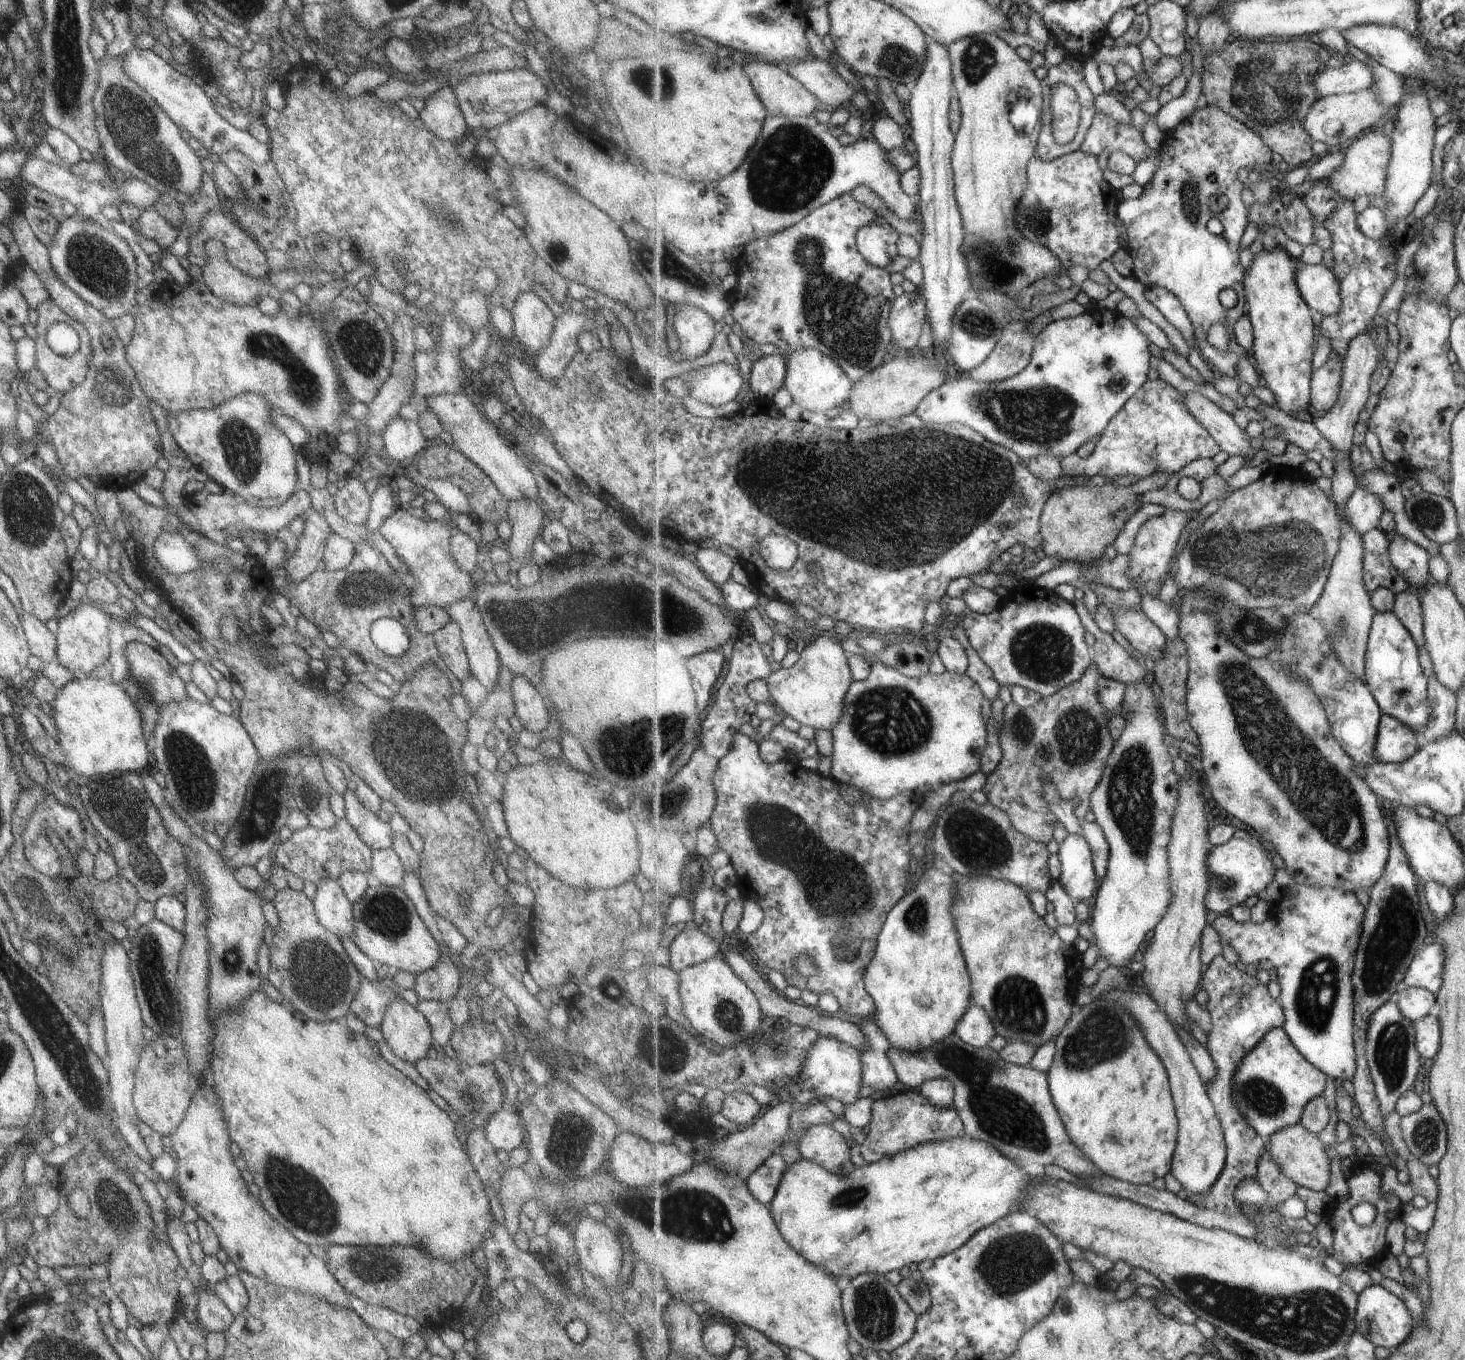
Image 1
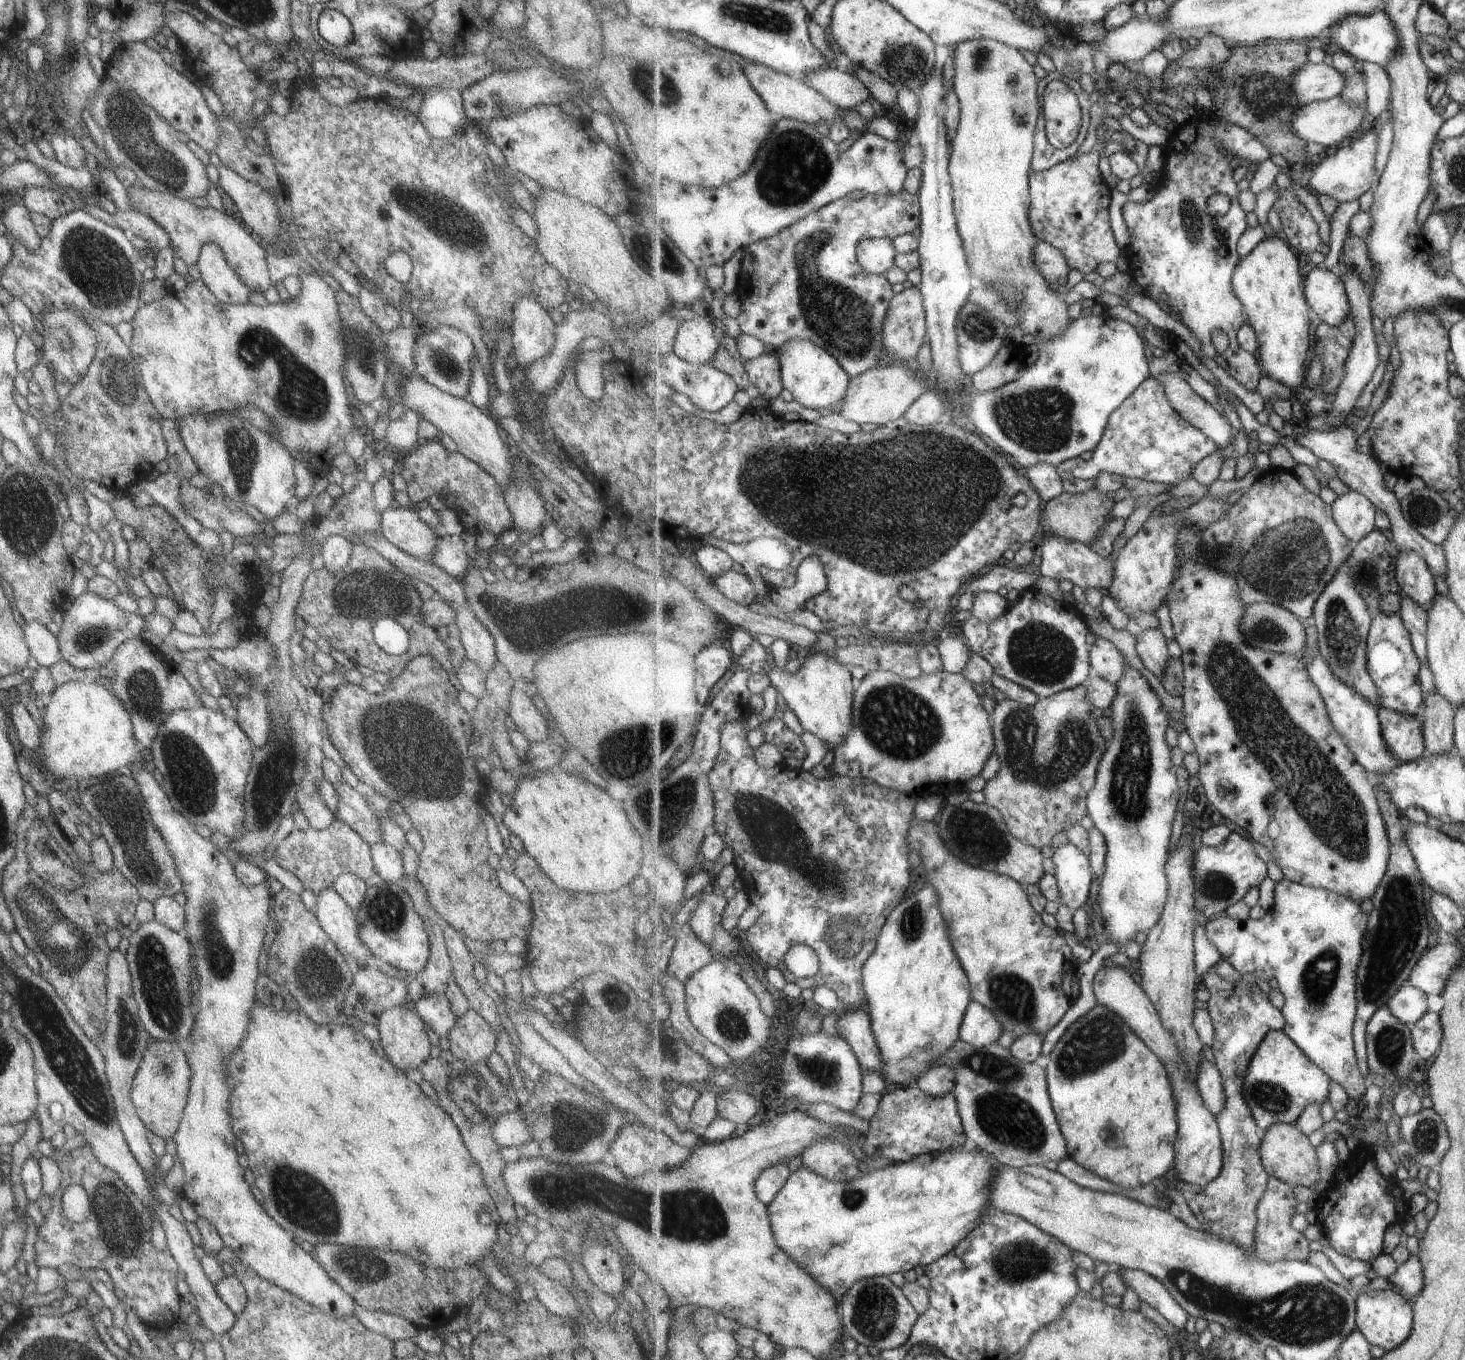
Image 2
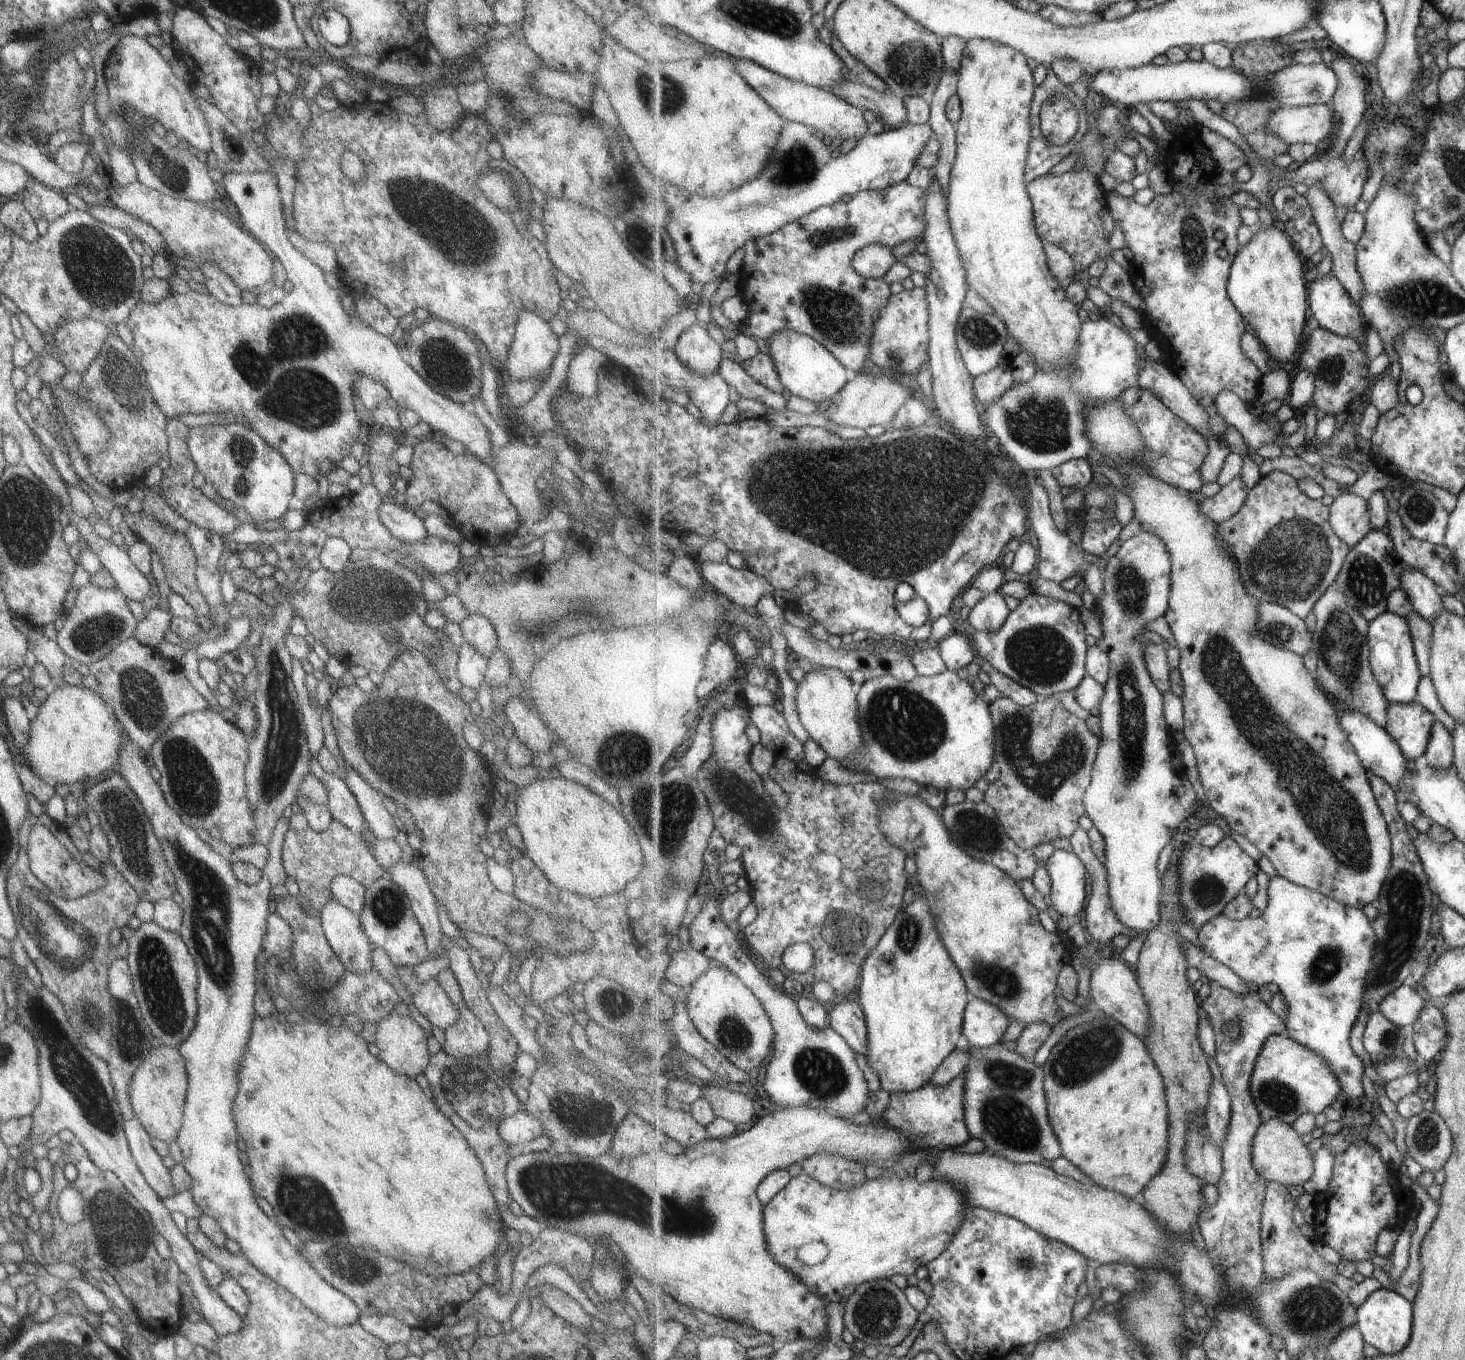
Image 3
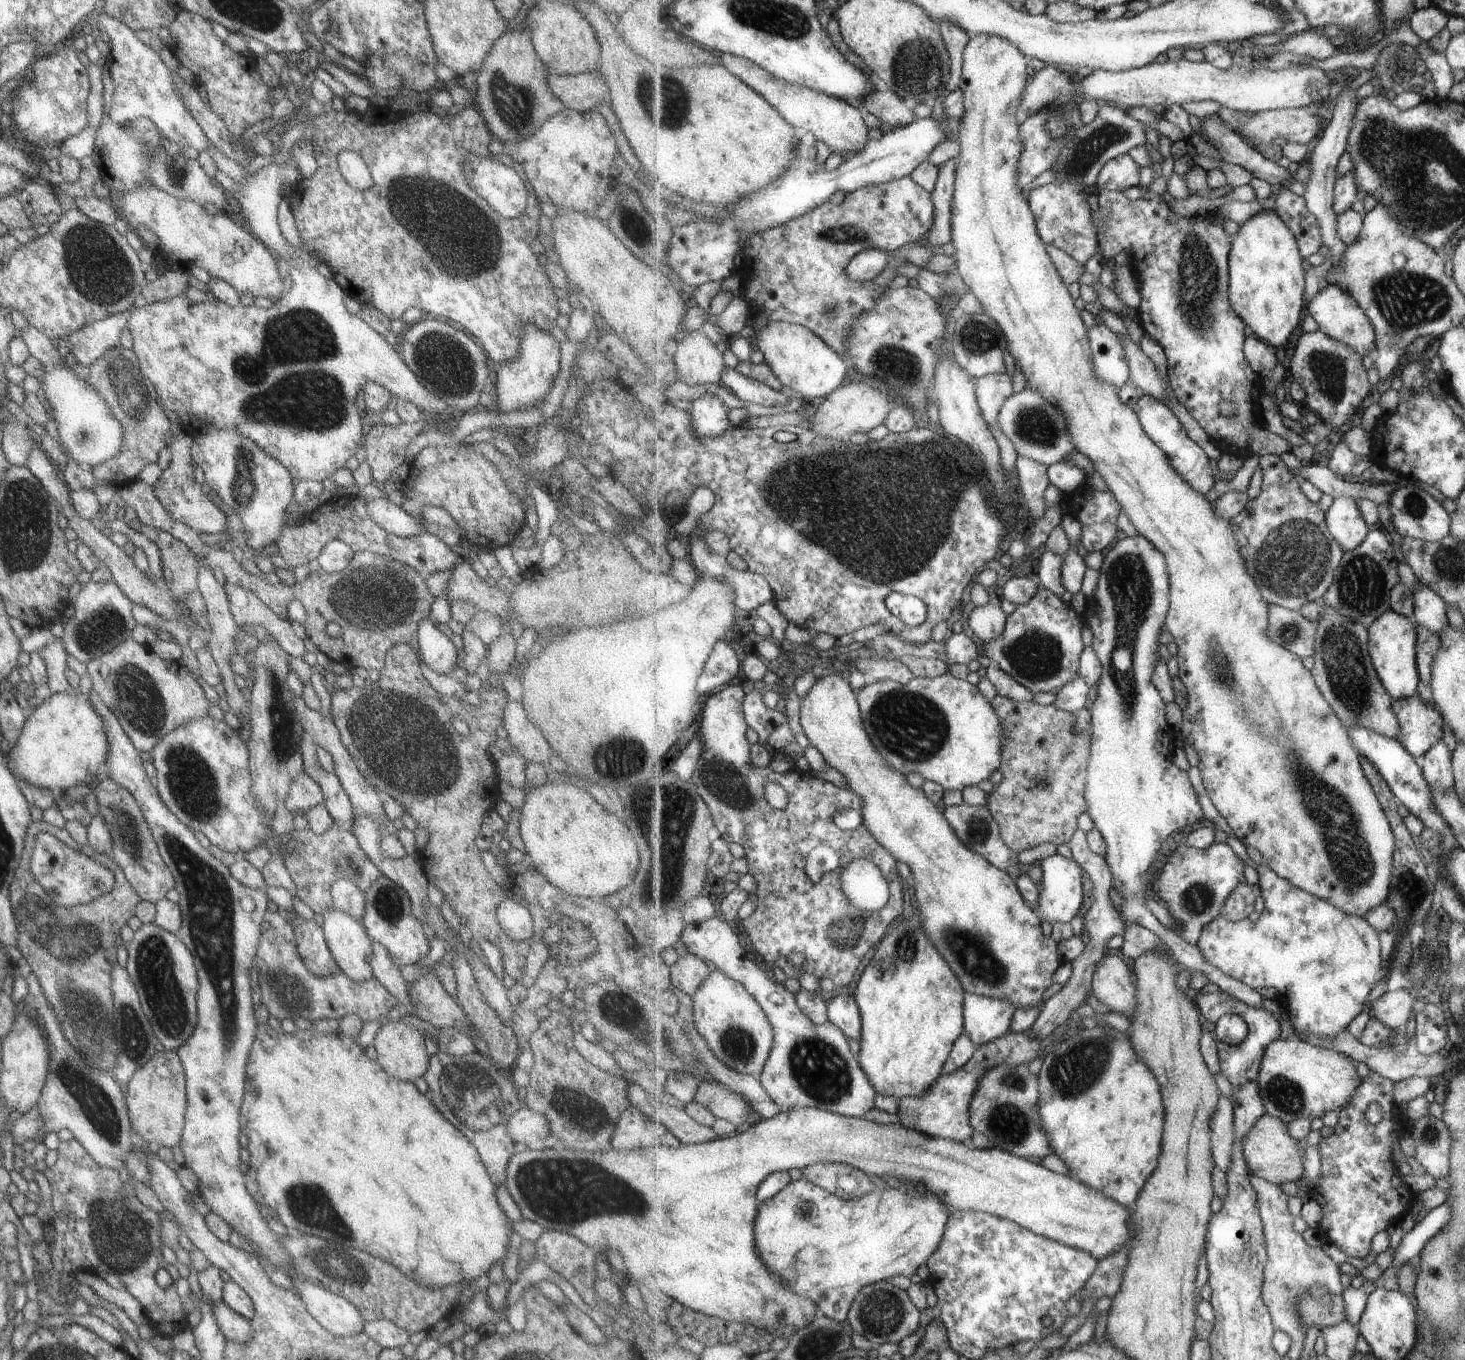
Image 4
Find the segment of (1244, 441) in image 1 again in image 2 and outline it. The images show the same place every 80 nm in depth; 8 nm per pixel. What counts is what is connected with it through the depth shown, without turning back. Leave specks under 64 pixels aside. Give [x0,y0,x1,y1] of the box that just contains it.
[1156,369,1237,446]

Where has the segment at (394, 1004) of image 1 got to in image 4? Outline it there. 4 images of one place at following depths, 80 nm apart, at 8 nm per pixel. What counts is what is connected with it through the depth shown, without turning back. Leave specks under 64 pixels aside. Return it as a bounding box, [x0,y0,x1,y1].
[371,1018,428,1082]

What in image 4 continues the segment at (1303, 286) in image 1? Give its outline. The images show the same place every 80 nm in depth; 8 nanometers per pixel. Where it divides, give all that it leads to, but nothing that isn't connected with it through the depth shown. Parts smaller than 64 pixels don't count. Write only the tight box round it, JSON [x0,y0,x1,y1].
[1308,285,1376,358]

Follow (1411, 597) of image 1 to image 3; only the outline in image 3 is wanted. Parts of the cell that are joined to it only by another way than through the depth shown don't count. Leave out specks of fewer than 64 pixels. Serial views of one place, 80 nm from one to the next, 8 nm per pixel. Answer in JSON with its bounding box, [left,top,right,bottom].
[1407,610,1433,677]

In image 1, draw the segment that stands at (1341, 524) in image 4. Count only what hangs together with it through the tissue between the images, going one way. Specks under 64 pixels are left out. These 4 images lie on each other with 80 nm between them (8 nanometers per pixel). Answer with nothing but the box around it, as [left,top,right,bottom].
[1342,488,1386,535]

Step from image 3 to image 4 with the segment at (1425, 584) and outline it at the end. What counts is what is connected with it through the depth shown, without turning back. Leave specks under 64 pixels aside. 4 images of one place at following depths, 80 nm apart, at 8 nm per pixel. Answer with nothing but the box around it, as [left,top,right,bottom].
[1413,584,1448,634]

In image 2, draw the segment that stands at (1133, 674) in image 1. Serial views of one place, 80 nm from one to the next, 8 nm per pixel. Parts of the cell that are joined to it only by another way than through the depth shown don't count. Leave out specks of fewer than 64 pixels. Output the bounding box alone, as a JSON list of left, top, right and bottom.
[1090,636,1126,685]

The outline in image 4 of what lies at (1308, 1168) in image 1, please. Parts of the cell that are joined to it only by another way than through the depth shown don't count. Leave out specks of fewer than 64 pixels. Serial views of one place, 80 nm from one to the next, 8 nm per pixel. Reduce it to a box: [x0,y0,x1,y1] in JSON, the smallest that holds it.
[1244,1115,1305,1185]

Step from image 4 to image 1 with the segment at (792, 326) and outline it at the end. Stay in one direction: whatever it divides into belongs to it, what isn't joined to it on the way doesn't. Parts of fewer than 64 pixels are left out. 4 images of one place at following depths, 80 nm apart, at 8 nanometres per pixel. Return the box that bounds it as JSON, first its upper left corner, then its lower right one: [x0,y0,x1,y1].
[784,348,854,413]

